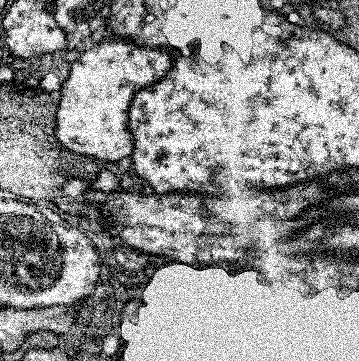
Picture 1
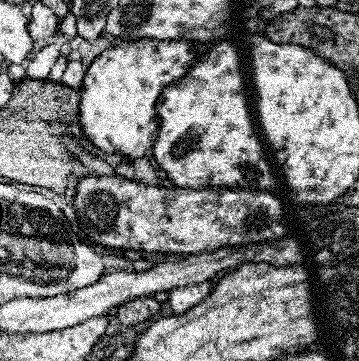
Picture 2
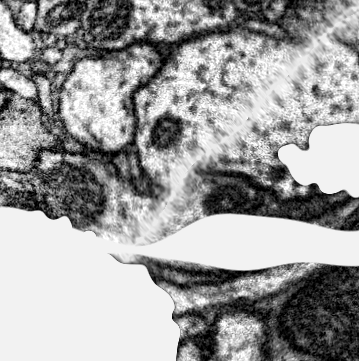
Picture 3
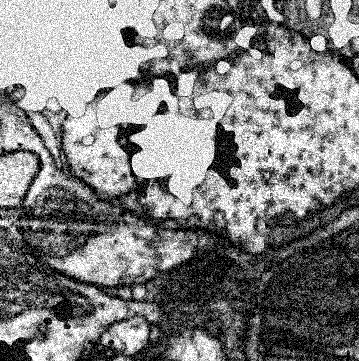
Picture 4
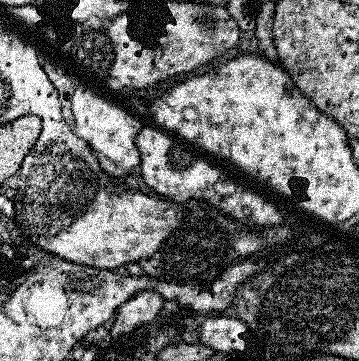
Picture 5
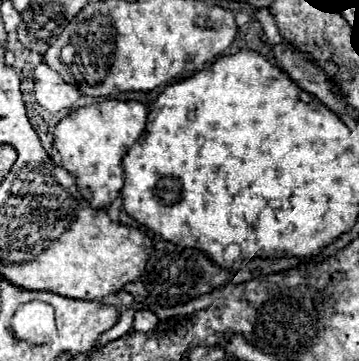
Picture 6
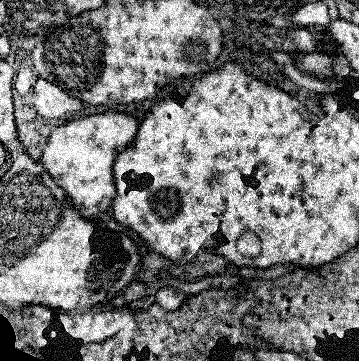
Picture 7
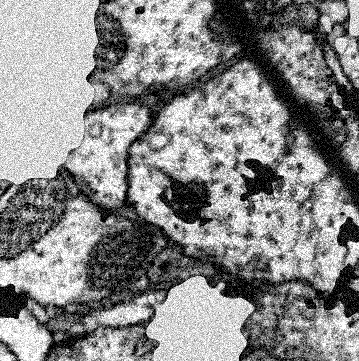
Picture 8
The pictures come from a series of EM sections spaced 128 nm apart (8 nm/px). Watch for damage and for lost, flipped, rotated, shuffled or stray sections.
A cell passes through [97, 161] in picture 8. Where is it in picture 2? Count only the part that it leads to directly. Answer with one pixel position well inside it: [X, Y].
[117, 113]

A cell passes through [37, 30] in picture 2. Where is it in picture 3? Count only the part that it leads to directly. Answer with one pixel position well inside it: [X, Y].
[26, 20]

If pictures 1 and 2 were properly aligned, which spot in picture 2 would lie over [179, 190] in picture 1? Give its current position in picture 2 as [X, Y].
[210, 178]

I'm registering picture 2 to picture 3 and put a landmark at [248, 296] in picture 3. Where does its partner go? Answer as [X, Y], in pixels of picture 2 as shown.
[264, 269]

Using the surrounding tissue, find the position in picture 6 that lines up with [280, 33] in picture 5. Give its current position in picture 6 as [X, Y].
[281, 33]

